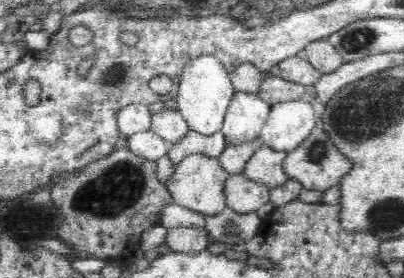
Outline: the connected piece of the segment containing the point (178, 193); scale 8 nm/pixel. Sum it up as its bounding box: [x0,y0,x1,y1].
[166,153,230,215]

